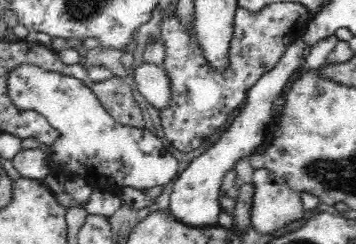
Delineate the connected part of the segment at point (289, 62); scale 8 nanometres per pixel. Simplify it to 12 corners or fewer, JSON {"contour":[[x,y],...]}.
{"contour":[[298,39],[247,92],[221,138],[177,174],[168,211],[218,225],[219,187],[269,133],[310,46]]}

